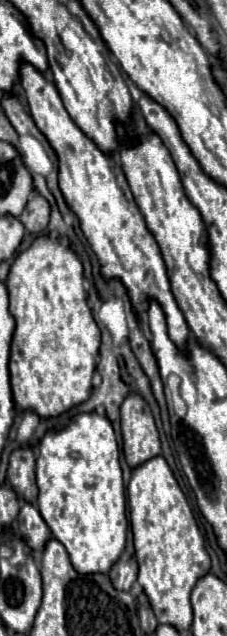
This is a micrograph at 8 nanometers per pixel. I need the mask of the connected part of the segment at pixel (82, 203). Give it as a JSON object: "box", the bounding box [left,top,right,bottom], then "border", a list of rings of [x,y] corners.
{"box":[20,63,190,351],"border":[[[22,63],[20,75],[22,75],[22,87],[26,91],[32,119],[56,153],[60,191],[68,207],[76,213],[80,221],[80,229],[86,241],[90,243],[90,249],[98,257],[100,275],[106,281],[110,279],[122,281],[122,285],[126,287],[128,299],[132,303],[132,311],[136,315],[140,315],[142,311],[148,311],[148,305],[156,301],[166,315],[170,339],[176,343],[180,351],[184,351],[186,341],[190,337],[190,329],[174,301],[160,249],[152,233],[146,229],[146,223],[142,221],[142,213],[134,203],[134,197],[122,173],[122,167],[118,165],[118,159],[112,155],[110,157],[104,155],[76,127],[68,111],[64,109],[56,87],[42,73],[38,73],[32,65]]]}

